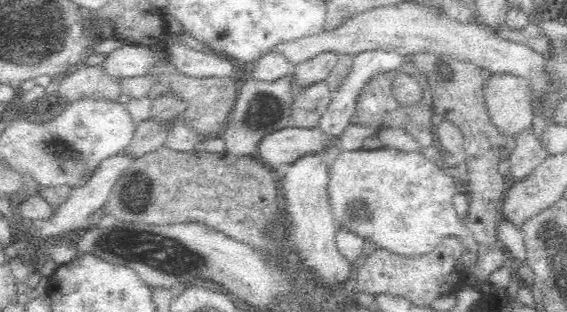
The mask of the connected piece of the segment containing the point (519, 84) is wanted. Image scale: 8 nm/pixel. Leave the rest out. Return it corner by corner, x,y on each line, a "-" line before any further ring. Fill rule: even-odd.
494,76
486,79
484,101
488,119
496,132
506,139
516,139
532,123
532,97
524,81
516,77

